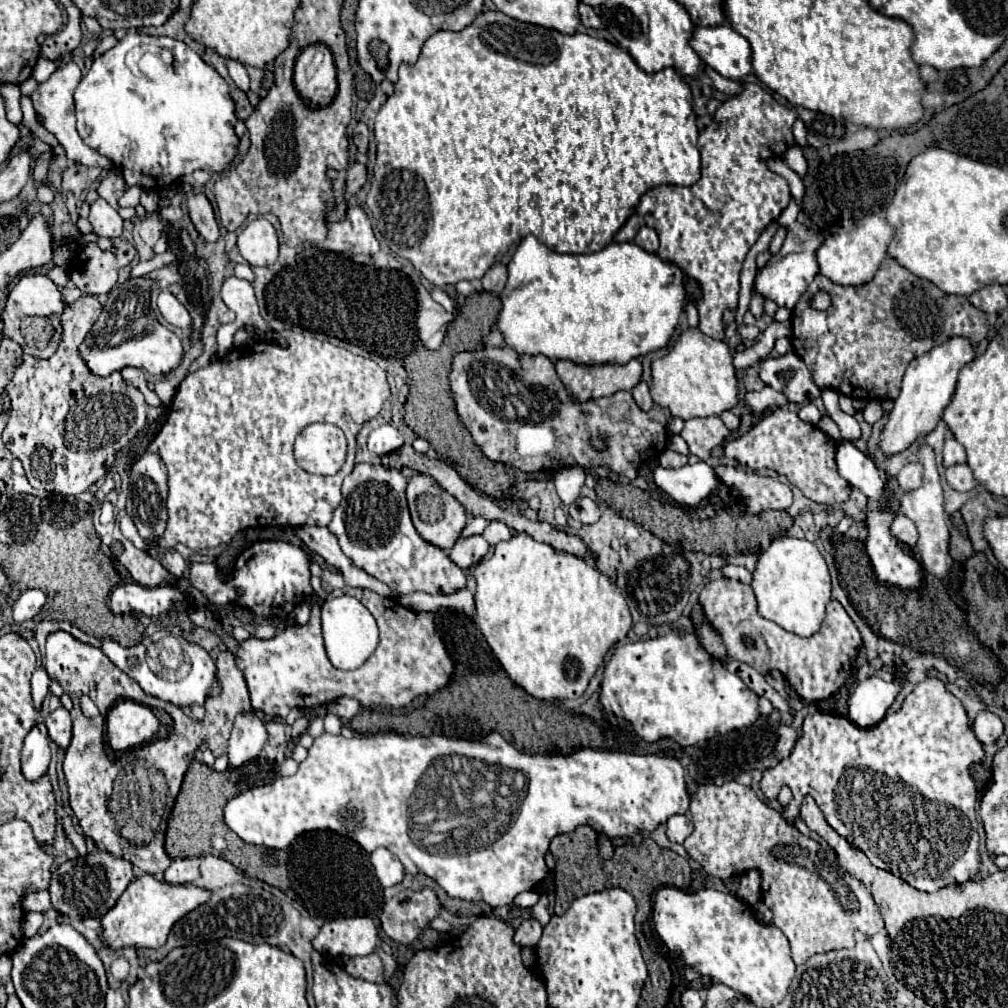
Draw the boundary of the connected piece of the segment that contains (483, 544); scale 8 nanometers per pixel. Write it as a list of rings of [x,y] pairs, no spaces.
[[[471,536],[471,538],[459,538],[455,546],[449,550],[449,558],[459,568],[469,568],[477,564],[483,556],[487,556],[489,544],[483,536]]]

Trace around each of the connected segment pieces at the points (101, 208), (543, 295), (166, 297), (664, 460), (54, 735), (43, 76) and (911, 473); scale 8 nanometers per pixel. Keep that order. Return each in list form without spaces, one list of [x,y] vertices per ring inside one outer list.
[[[97,198],[91,204],[91,214],[89,214],[89,222],[95,230],[97,236],[107,236],[107,238],[119,238],[121,230],[123,230],[123,220],[119,216],[119,212],[107,204],[107,200]]]
[[[523,238],[507,268],[509,280],[501,294],[503,308],[497,330],[503,334],[505,346],[517,354],[543,354],[551,360],[571,360],[579,366],[627,364],[631,358],[667,346],[685,304],[683,272],[633,242],[613,242],[593,254],[559,254],[537,238]]]
[[[161,292],[159,300],[157,300],[157,306],[159,306],[161,316],[169,324],[173,324],[181,330],[191,330],[191,316],[189,316],[187,308],[171,292]]]
[[[663,450],[663,454],[659,456],[659,464],[663,468],[681,468],[681,466],[687,464],[687,456],[677,454],[673,450]]]
[[[59,708],[55,712],[49,714],[49,718],[45,720],[47,730],[49,730],[49,738],[59,746],[59,748],[67,748],[71,744],[71,714],[65,708]]]
[[[39,58],[37,64],[35,64],[35,68],[33,68],[33,78],[35,78],[37,82],[45,82],[45,80],[53,74],[53,70],[57,68],[57,64],[59,64],[59,60]]]
[[[913,462],[913,464],[907,464],[899,474],[897,474],[897,480],[899,480],[899,486],[905,490],[905,492],[913,492],[921,486],[921,478],[923,478],[923,466],[919,462]]]

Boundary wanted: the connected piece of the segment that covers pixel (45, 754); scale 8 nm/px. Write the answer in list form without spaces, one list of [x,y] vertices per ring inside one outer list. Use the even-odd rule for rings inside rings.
[[[37,726],[27,734],[21,752],[21,770],[27,782],[37,782],[47,774],[49,768],[49,744]]]

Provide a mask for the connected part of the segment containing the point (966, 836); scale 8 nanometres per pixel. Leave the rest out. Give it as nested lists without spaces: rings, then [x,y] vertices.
[[[927,678],[923,680],[903,702],[901,710],[897,712],[889,712],[879,724],[871,726],[871,728],[857,728],[853,722],[849,722],[845,716],[831,716],[831,714],[809,714],[803,722],[803,736],[797,740],[797,746],[795,750],[791,752],[789,758],[785,758],[783,762],[779,762],[775,768],[771,770],[765,770],[763,772],[763,778],[759,782],[761,786],[761,792],[767,800],[773,800],[777,798],[779,790],[783,784],[787,784],[793,792],[793,800],[781,810],[783,814],[783,820],[789,822],[789,824],[795,824],[795,818],[799,816],[799,808],[801,808],[801,802],[803,802],[803,796],[809,794],[815,798],[817,806],[821,806],[821,812],[827,820],[827,824],[839,834],[843,836],[851,846],[863,850],[863,854],[871,860],[873,866],[881,868],[881,870],[887,870],[899,878],[903,878],[909,886],[913,886],[915,890],[919,892],[935,892],[935,890],[941,890],[945,886],[953,886],[953,884],[963,884],[963,882],[969,882],[973,880],[973,876],[981,874],[981,856],[979,856],[979,822],[977,822],[977,814],[975,814],[975,804],[977,804],[977,788],[975,788],[975,778],[971,776],[969,768],[973,764],[979,764],[983,762],[985,758],[985,752],[983,752],[983,746],[981,742],[975,738],[973,734],[973,728],[969,724],[969,718],[967,718],[967,712],[961,704],[961,700],[957,696],[953,696],[949,690],[947,690],[947,682],[945,680],[939,680],[939,678]]]

